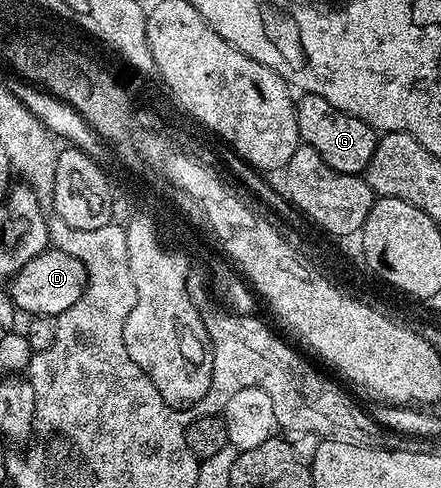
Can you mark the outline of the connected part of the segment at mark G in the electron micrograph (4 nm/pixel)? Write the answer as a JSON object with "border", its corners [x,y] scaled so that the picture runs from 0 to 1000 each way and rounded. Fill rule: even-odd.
{"border":[[[685,191],[673,201],[671,252],[683,295],[707,301],[744,342],[773,355],[828,357],[859,285],[841,256],[753,219],[744,203],[726,203],[726,195],[714,191]]]}

